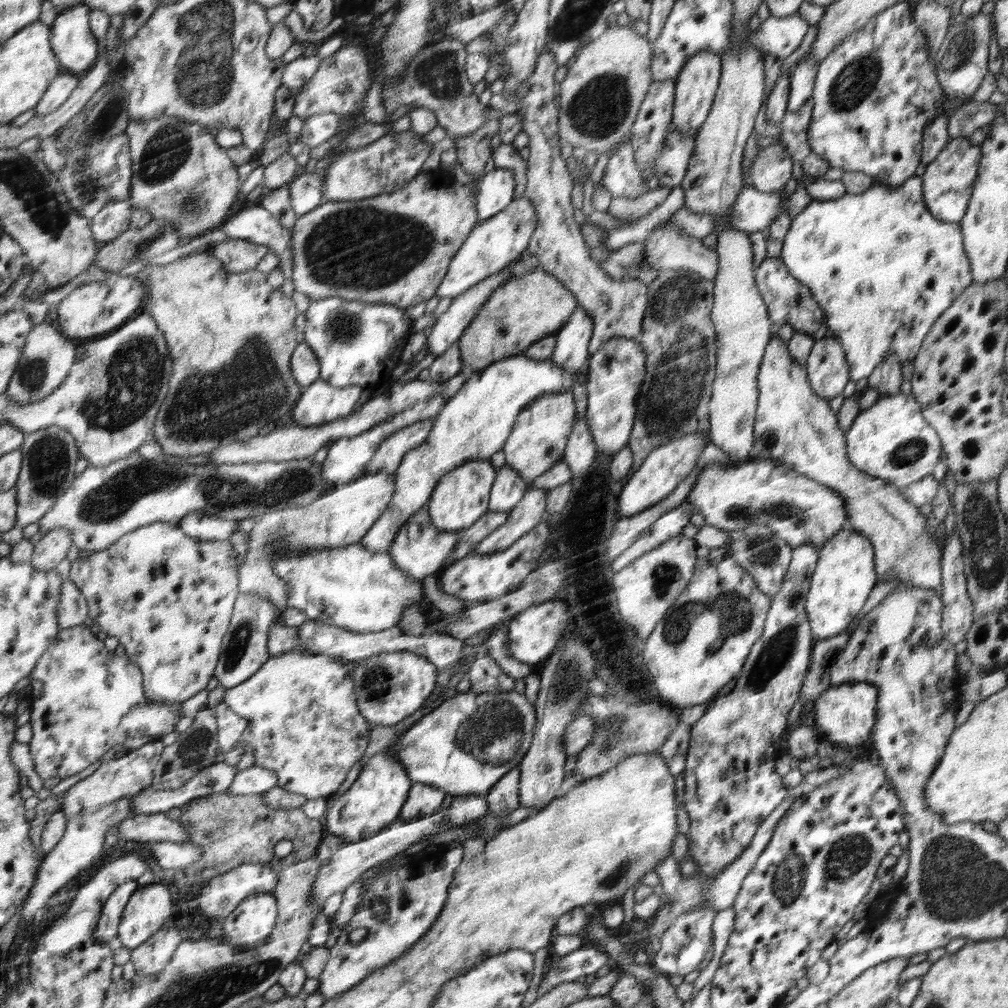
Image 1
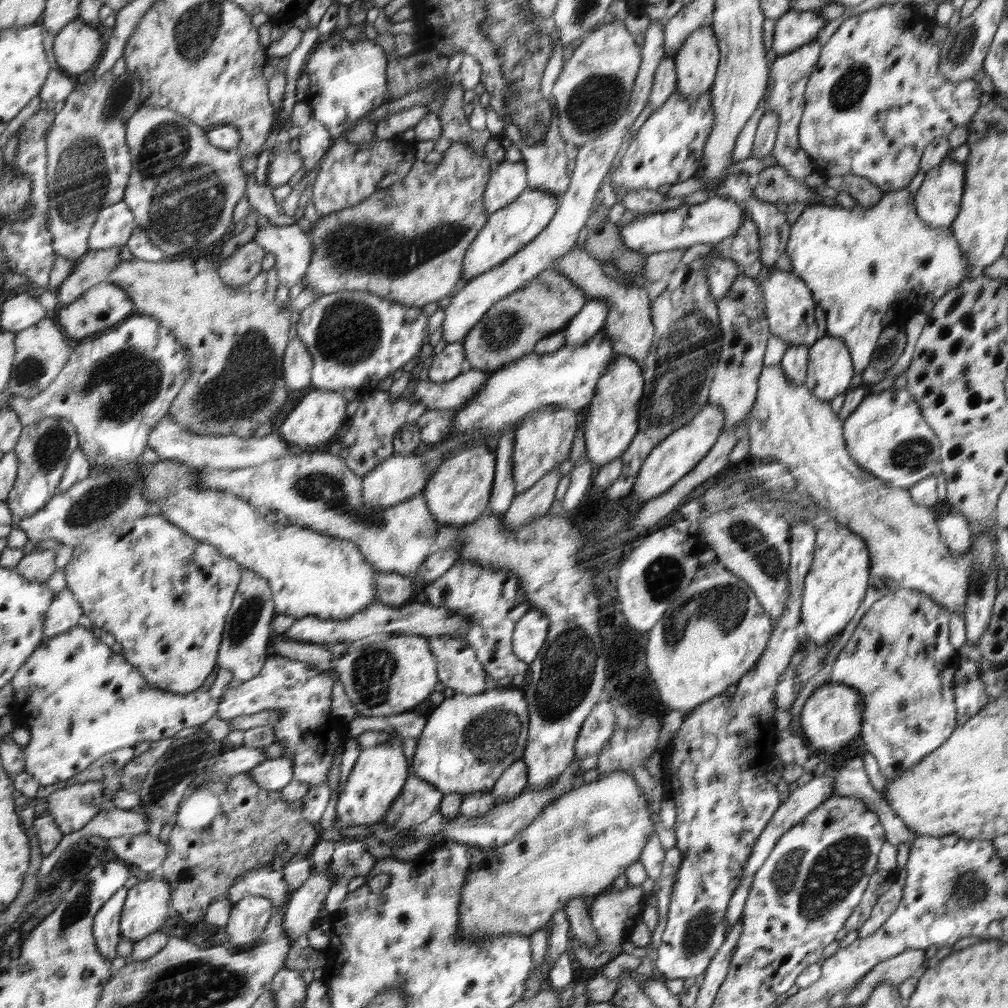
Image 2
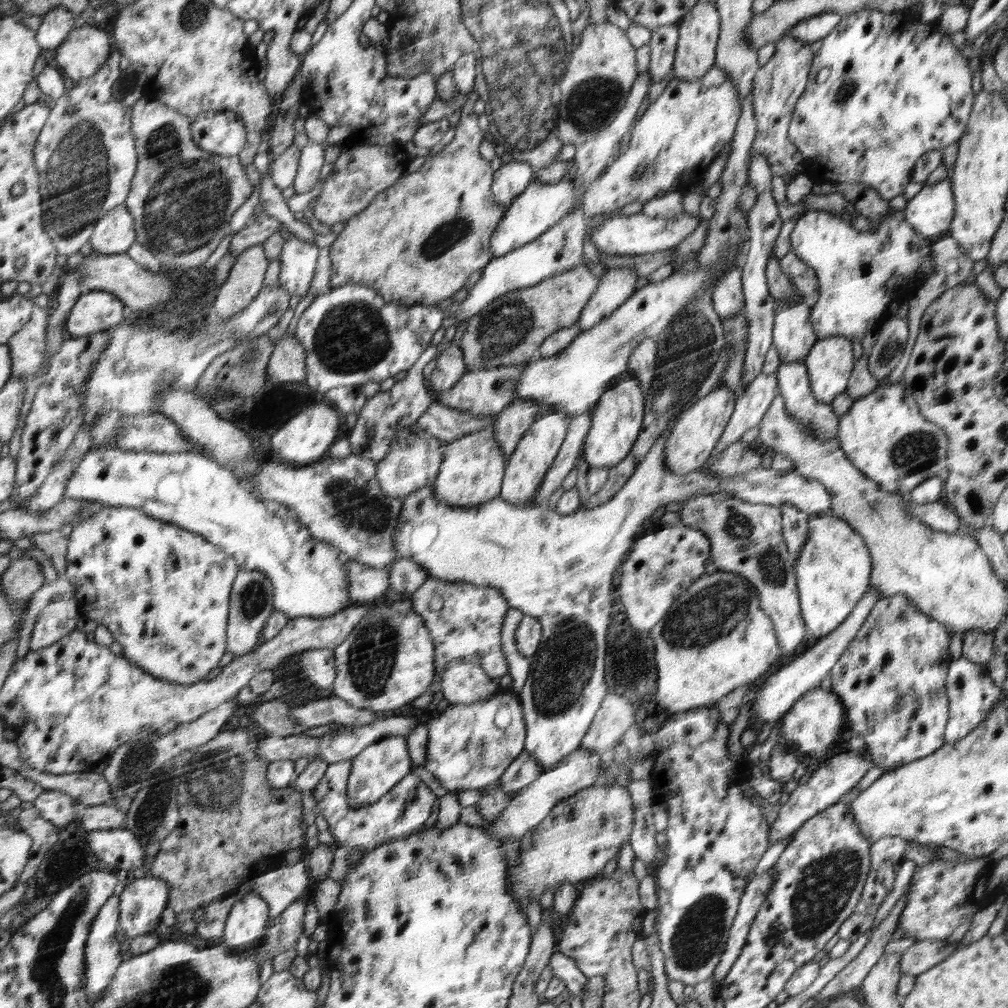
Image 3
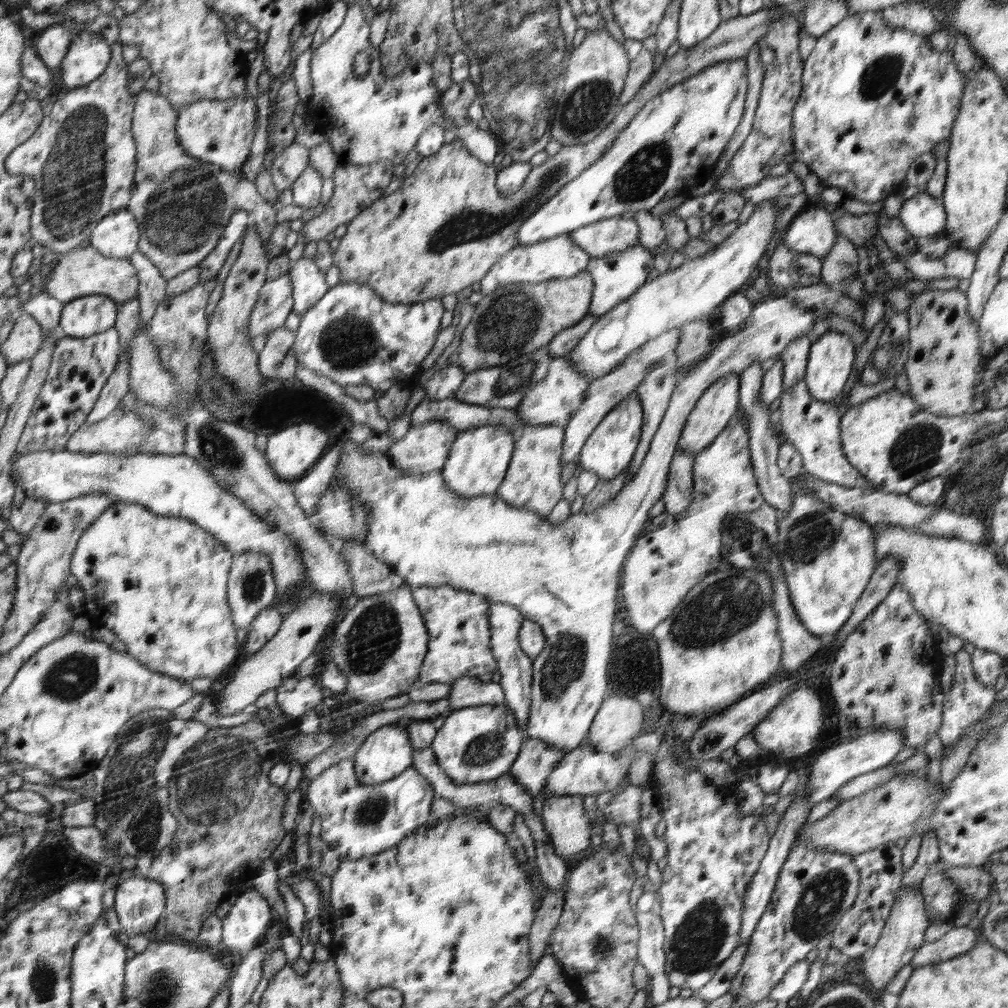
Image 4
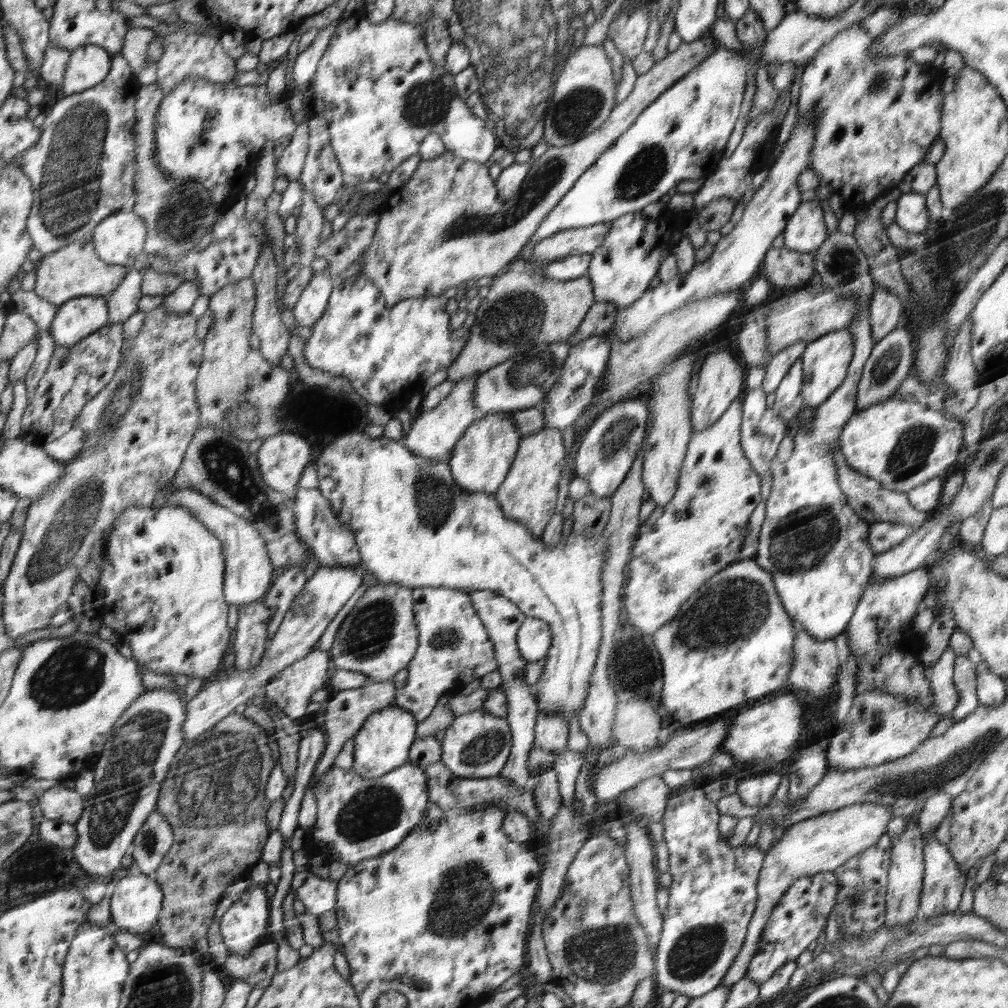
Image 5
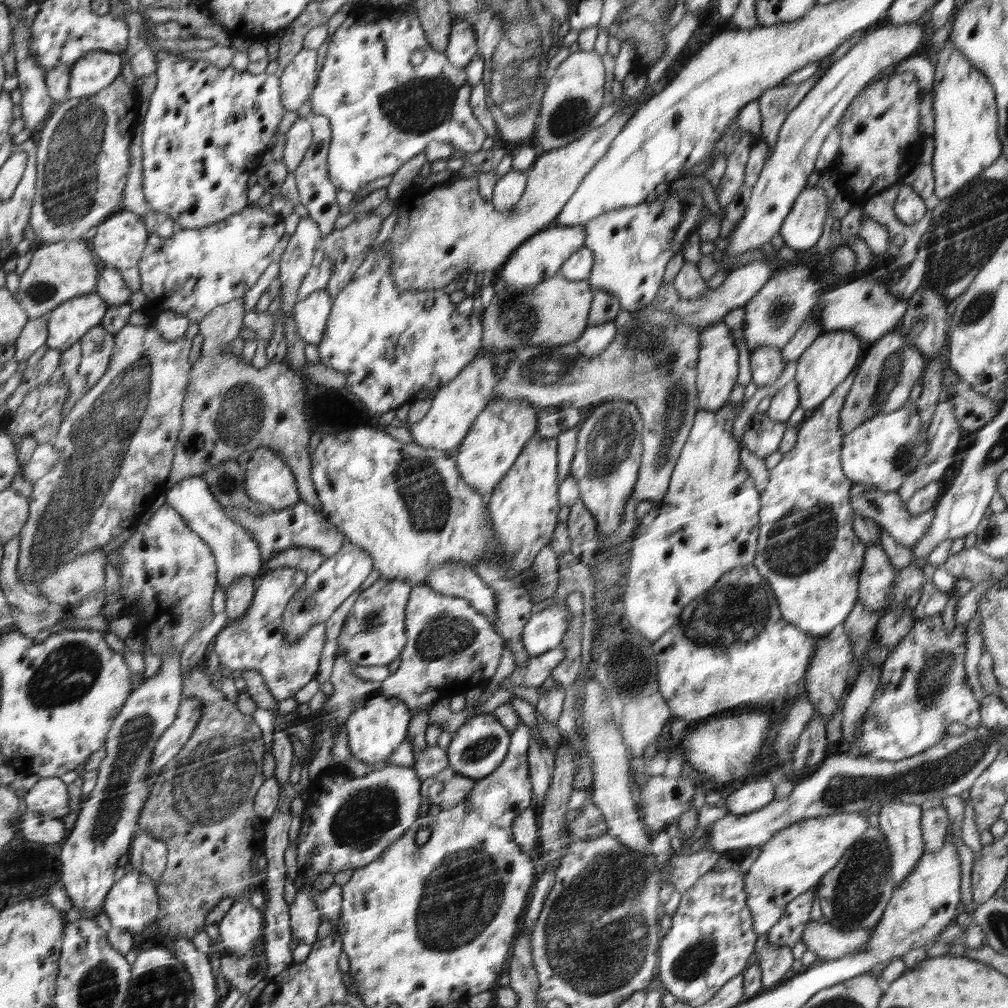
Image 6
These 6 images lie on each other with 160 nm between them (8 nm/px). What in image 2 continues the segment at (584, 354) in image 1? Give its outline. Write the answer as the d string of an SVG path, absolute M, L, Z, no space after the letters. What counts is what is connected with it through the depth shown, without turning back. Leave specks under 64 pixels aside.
M590 299L590 303L569 322L565 330L566 345L581 345L589 341L596 333L603 330L606 318L609 315L609 307L600 299Z

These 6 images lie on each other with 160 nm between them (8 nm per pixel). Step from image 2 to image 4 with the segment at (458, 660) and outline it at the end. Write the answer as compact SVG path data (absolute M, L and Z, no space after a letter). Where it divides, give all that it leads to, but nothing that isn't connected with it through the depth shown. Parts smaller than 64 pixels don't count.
M466 675L452 683L448 697L450 710L482 705L502 705L505 695L500 684L496 682L481 683L478 677Z

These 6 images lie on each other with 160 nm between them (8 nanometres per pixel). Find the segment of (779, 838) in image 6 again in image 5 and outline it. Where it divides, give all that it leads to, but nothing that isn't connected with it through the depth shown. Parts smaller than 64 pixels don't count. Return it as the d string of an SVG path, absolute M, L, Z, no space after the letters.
M863 802L830 813L822 813L818 817L808 818L789 826L766 853L764 868L761 869L757 882L756 912L753 913L752 920L749 922L745 944L742 945L741 952L721 982L722 986L736 985L749 972L750 961L760 949L761 935L769 922L770 914L780 904L781 898L785 896L794 881L807 874L833 872L852 856L864 852L870 845L876 845L886 834L885 828L890 820L890 811L893 809L893 806Z

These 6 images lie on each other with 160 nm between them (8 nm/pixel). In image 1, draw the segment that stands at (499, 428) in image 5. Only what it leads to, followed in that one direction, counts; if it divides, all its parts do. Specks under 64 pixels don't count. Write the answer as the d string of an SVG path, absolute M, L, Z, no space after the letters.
M480 459L470 461L450 473L446 473L433 490L428 502L428 512L433 525L447 533L463 531L472 526L482 514L488 512L488 494L490 494L496 473L490 460L483 461Z

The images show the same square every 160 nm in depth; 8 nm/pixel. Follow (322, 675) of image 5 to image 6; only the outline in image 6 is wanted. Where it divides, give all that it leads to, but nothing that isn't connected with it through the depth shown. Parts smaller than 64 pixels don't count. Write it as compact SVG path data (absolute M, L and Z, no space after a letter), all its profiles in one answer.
M282 567L261 574L257 581L255 595L243 617L229 622L213 639L212 646L220 658L220 664L233 670L256 670L260 673L266 687L270 690L272 697L276 700L286 700L292 698L300 688L304 688L310 680L316 680L318 674L318 662L320 662L320 652L324 646L326 630L324 623L314 625L301 640L289 643L284 632L284 613L287 611L289 602L296 593L300 591L302 585L308 580L308 575L303 570L292 567Z

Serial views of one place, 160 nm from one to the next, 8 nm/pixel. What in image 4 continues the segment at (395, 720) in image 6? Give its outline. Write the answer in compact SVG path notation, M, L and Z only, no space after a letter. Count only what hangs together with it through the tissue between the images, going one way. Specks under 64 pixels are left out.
M384 726L372 732L353 756L356 763L355 771L357 781L362 786L381 785L381 782L390 781L394 776L404 773L412 767L412 748L410 748L410 736L405 726Z

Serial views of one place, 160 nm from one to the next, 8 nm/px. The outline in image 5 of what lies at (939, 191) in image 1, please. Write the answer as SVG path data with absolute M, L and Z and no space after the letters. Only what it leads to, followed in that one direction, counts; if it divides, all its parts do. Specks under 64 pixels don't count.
M902 193L897 201L895 221L900 229L906 232L926 233L931 216L925 196L917 193Z

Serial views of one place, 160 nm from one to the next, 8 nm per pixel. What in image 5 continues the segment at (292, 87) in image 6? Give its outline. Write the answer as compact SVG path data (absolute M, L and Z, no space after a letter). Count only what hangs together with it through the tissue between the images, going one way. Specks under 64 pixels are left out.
M341 19L332 21L326 27L319 29L318 36L310 46L302 51L296 58L294 68L292 70L292 84L304 92L307 90L307 82L311 82L320 62L321 56L326 52L331 36L340 24Z

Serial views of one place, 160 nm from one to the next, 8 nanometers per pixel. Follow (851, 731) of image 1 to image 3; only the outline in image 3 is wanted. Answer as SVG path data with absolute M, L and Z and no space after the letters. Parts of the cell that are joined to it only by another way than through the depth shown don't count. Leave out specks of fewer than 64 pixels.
M820 687L810 690L794 702L790 710L784 714L782 726L780 726L780 737L790 742L792 746L796 746L794 752L797 755L804 752L824 751L824 748L828 748L838 738L840 726L844 722L844 710L847 710L847 707L837 692L824 692Z

